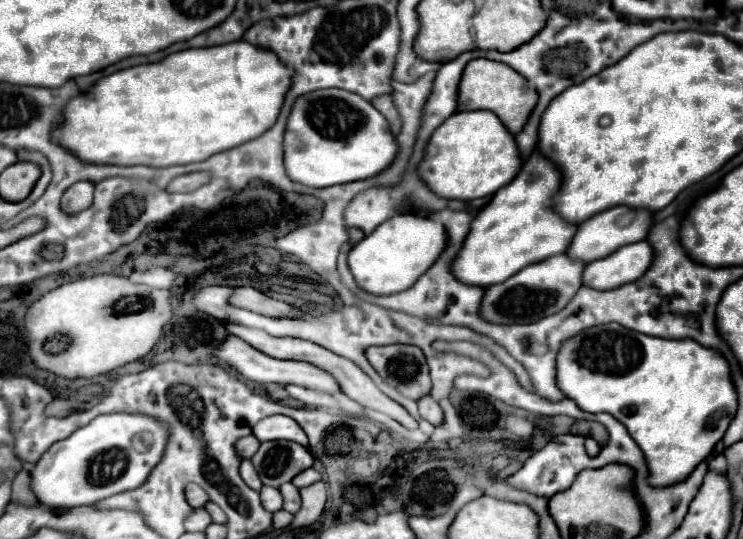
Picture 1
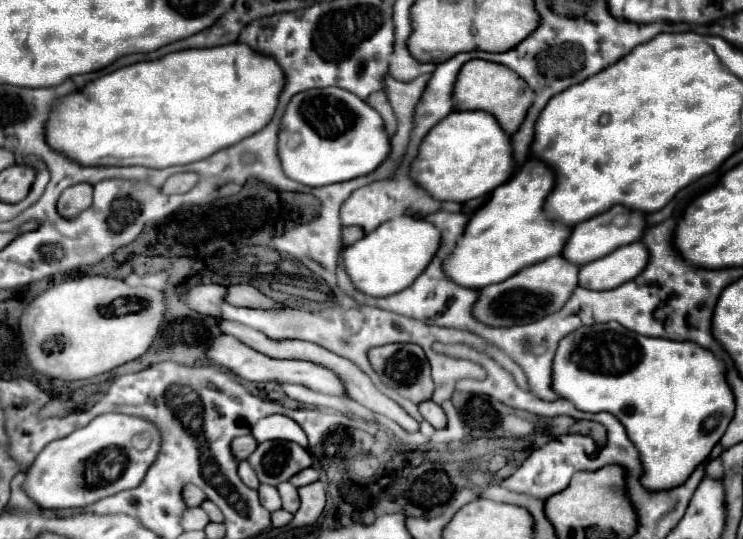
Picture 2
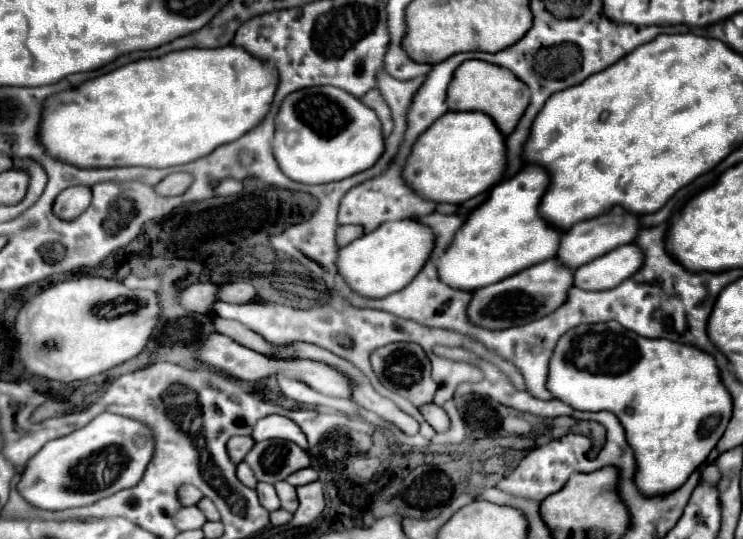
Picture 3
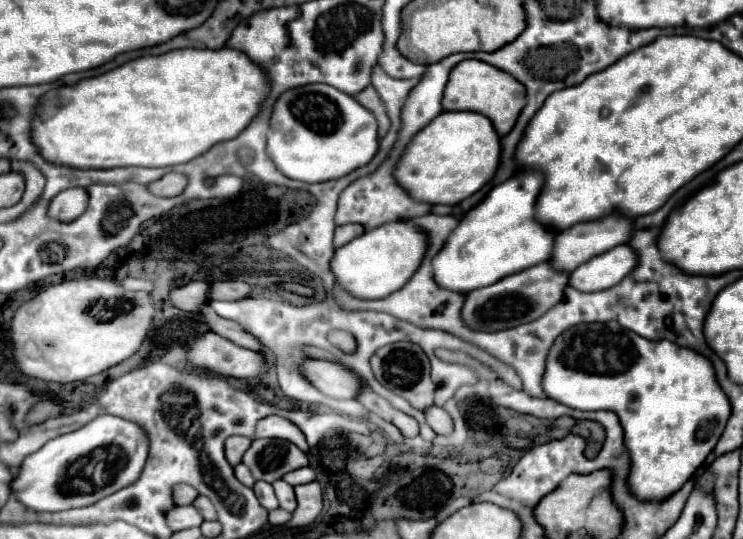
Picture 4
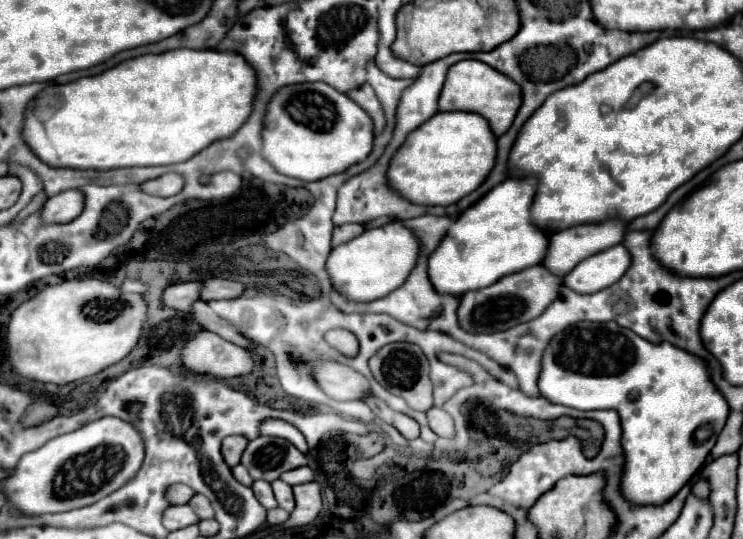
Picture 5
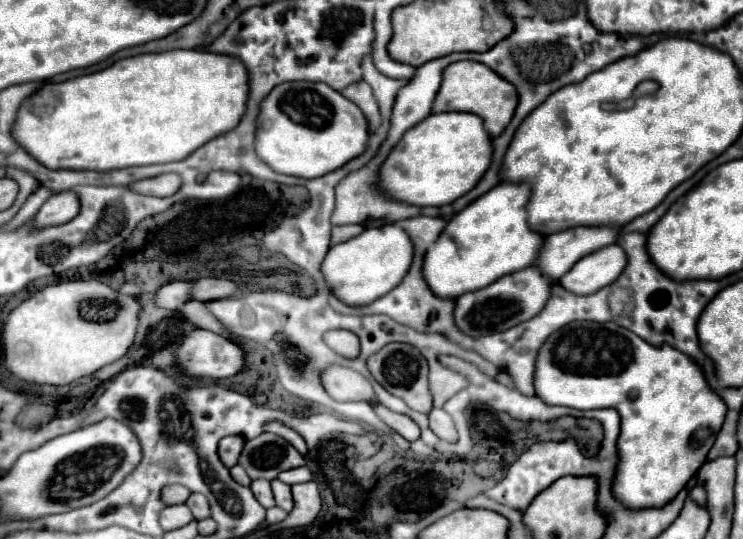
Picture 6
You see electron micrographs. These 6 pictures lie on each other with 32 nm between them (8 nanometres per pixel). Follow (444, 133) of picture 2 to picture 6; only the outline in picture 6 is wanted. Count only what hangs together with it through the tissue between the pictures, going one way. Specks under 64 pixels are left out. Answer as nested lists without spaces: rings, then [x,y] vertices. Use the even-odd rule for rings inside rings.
[[[462,112],[432,114],[408,130],[384,162],[384,184],[400,200],[420,206],[446,206],[470,192],[492,162],[492,138],[480,116]]]

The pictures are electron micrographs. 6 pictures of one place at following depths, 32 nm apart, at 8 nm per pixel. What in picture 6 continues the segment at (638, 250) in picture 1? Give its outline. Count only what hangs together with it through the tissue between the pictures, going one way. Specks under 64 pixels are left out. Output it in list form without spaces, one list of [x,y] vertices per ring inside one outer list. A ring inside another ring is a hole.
[[[612,244],[576,262],[574,268],[566,272],[564,278],[560,278],[560,284],[570,292],[592,294],[612,284],[622,274],[626,264],[626,252],[618,244]]]

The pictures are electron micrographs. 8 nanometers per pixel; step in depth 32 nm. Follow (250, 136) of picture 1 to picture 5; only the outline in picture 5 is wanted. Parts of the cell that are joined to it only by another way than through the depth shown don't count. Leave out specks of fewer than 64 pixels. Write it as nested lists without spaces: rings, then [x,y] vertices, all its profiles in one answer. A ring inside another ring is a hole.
[[[170,50],[164,54],[146,54],[138,56],[132,60],[126,60],[104,74],[98,76],[88,76],[80,78],[70,84],[62,86],[48,86],[30,106],[30,112],[26,112],[26,126],[24,126],[24,140],[28,146],[44,160],[48,166],[54,168],[80,168],[80,170],[110,170],[110,168],[126,168],[126,166],[168,166],[168,164],[178,164],[186,162],[204,148],[208,148],[216,140],[224,140],[234,136],[242,124],[248,120],[252,114],[252,104],[256,100],[258,92],[258,74],[256,70],[244,60],[244,56],[238,52],[220,52],[220,50]]]

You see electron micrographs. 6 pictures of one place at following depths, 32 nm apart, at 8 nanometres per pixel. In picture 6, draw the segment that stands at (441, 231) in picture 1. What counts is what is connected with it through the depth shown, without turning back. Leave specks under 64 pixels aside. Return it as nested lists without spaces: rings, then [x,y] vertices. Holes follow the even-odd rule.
[[[386,224],[382,228],[364,230],[360,236],[332,246],[322,272],[336,296],[346,304],[370,304],[372,300],[388,294],[406,276],[414,258],[414,244],[410,236],[396,224]]]

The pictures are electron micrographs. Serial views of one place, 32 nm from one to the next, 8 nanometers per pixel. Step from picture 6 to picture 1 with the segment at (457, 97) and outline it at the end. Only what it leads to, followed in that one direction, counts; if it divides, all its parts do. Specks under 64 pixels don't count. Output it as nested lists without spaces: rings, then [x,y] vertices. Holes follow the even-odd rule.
[[[488,58],[468,62],[460,80],[460,110],[492,110],[512,134],[518,134],[528,122],[536,104],[538,92],[528,84],[524,76],[520,76],[508,64],[494,62]]]

